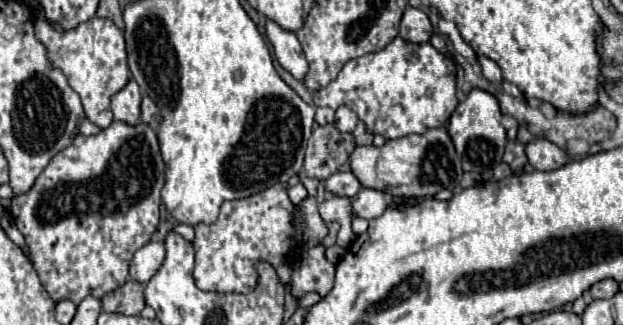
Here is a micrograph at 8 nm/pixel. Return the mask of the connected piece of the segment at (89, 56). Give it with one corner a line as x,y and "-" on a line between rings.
94,17
80,23
74,31
54,31
44,19
34,21
34,33
46,47
46,59
52,69
60,69
70,87
80,95
86,117
98,127
108,127
110,121
110,99
116,91
122,91
130,79
126,45
122,31
110,21

